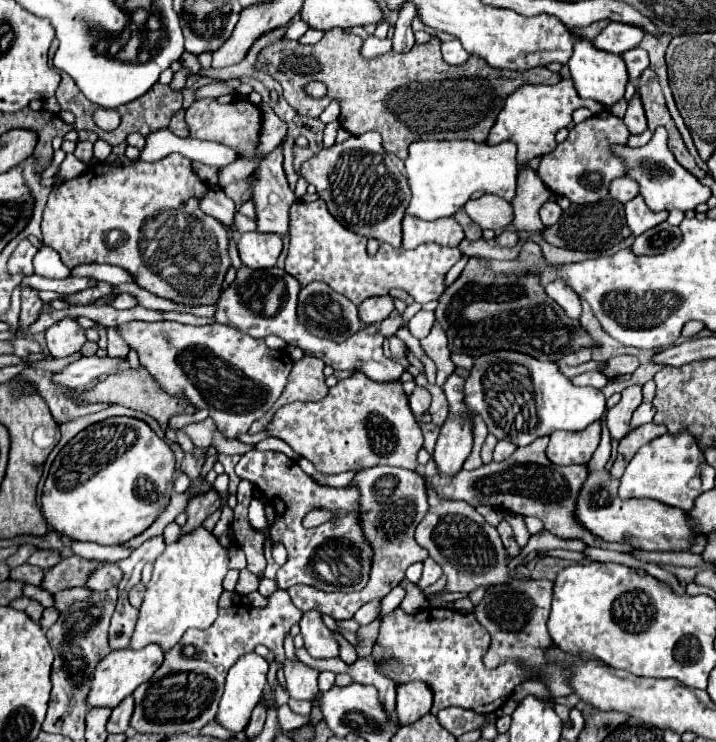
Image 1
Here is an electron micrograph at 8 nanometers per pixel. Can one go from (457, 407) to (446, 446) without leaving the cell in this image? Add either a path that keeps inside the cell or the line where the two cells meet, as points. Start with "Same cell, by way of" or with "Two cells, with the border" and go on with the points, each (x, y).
Same cell, by way of (455, 427)

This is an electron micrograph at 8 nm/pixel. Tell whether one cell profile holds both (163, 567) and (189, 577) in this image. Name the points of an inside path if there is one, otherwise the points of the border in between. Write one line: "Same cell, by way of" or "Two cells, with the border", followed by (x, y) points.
Same cell, by way of (176, 573)

